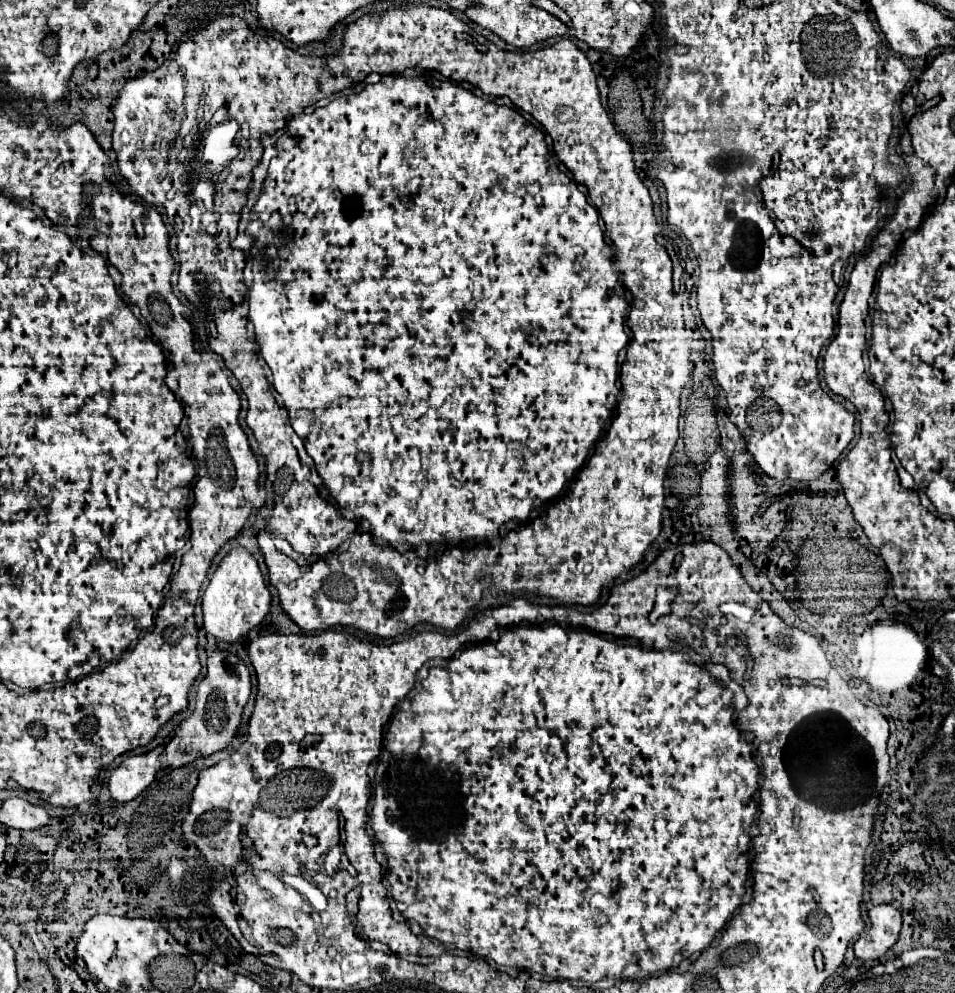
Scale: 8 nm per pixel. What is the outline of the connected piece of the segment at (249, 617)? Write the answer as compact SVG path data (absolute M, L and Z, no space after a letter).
M235 546L229 554L225 554L203 594L203 628L219 640L235 642L267 616L269 604L271 594L265 586L257 560L243 546Z

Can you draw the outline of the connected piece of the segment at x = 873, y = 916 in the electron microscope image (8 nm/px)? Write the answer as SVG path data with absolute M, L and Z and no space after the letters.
M877 904L869 910L871 928L855 942L855 956L859 960L879 960L899 938L901 912L889 904Z

